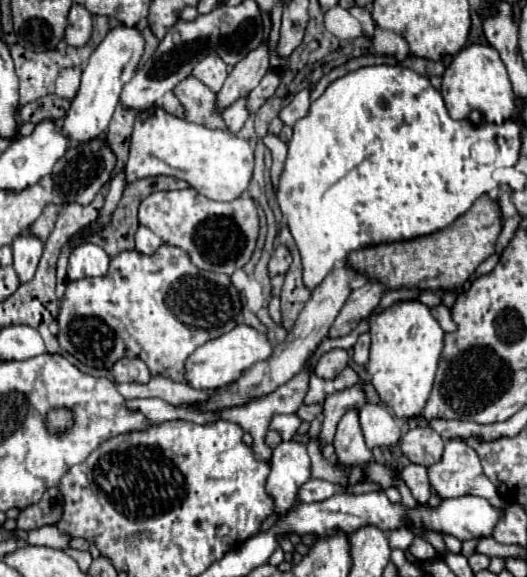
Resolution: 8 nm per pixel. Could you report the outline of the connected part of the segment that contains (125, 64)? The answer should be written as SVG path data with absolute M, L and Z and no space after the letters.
M118 25L108 31L108 35L94 49L86 67L82 69L80 89L72 101L70 111L64 117L64 133L70 137L70 141L90 141L92 137L98 137L102 131L108 129L108 123L120 99L120 91L132 79L142 53L144 35L138 27Z

